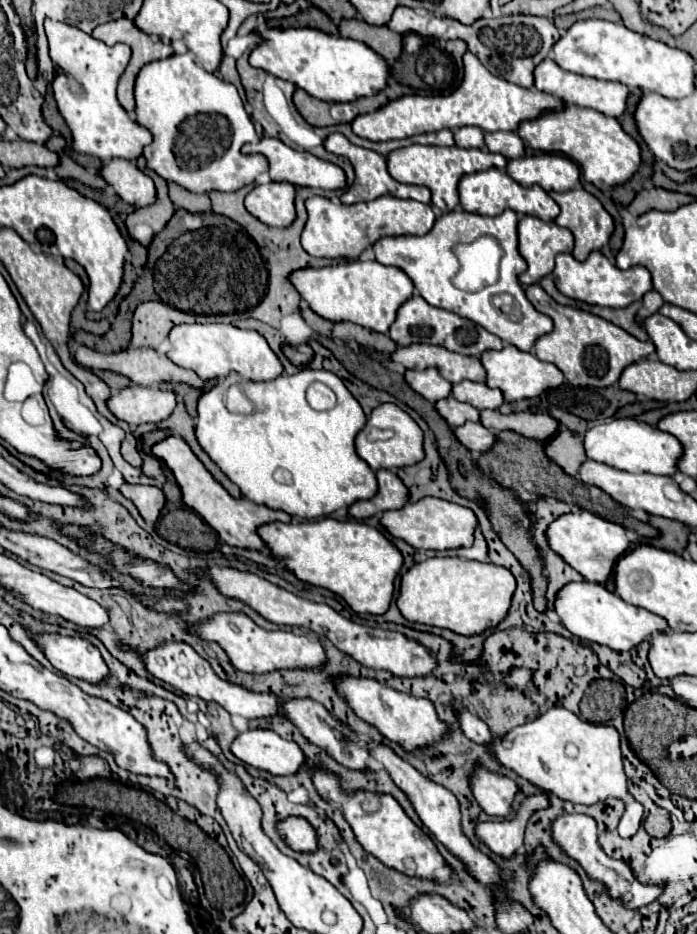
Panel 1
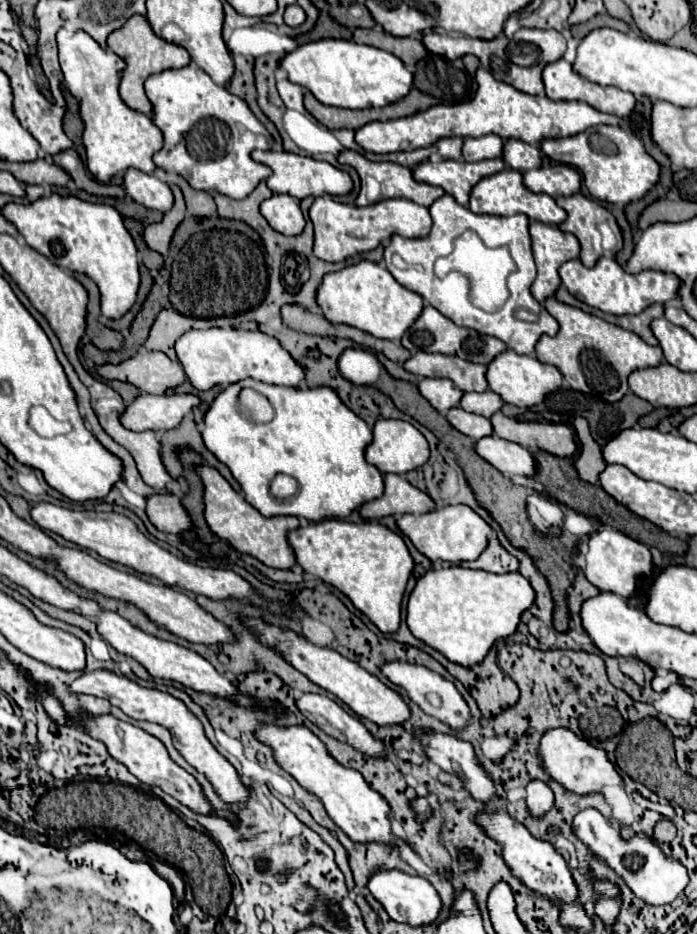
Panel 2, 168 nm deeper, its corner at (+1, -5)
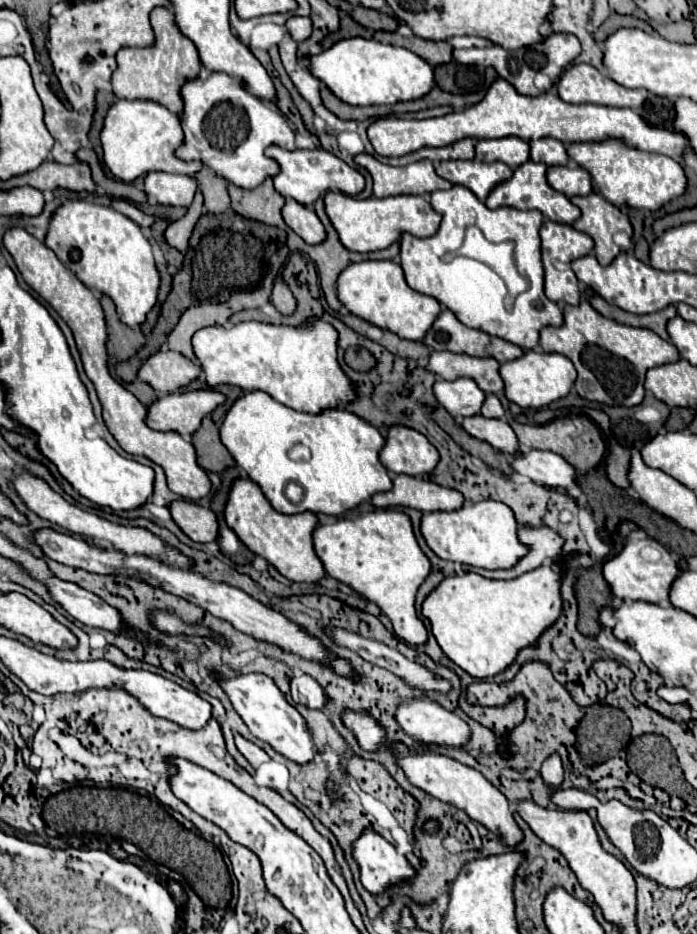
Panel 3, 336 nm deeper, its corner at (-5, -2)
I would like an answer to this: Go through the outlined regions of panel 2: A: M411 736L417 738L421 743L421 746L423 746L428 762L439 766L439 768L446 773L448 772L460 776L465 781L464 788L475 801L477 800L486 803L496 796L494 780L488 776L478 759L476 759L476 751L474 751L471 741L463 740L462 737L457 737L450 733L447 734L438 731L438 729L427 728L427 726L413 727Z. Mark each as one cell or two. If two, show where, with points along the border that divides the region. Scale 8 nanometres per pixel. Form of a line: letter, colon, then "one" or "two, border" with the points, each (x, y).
A: one

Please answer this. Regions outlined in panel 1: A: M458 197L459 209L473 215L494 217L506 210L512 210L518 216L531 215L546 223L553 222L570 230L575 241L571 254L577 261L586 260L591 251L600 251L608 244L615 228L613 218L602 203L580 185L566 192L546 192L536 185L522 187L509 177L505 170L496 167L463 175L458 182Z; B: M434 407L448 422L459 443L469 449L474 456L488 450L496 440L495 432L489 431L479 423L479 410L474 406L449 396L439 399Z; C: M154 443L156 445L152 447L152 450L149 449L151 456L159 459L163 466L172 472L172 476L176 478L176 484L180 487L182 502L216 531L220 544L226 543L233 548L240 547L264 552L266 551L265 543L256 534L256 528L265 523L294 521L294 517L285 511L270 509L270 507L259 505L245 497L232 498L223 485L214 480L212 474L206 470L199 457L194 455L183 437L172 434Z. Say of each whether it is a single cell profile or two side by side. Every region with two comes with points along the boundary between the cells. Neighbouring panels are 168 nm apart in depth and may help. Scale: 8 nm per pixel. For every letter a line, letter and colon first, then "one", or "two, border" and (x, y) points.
A: two, border (548, 192), (547, 194), (559, 207), (559, 212), (553, 219), (553, 222)
B: two, border (478, 422), (467, 421), (451, 428)
C: one

